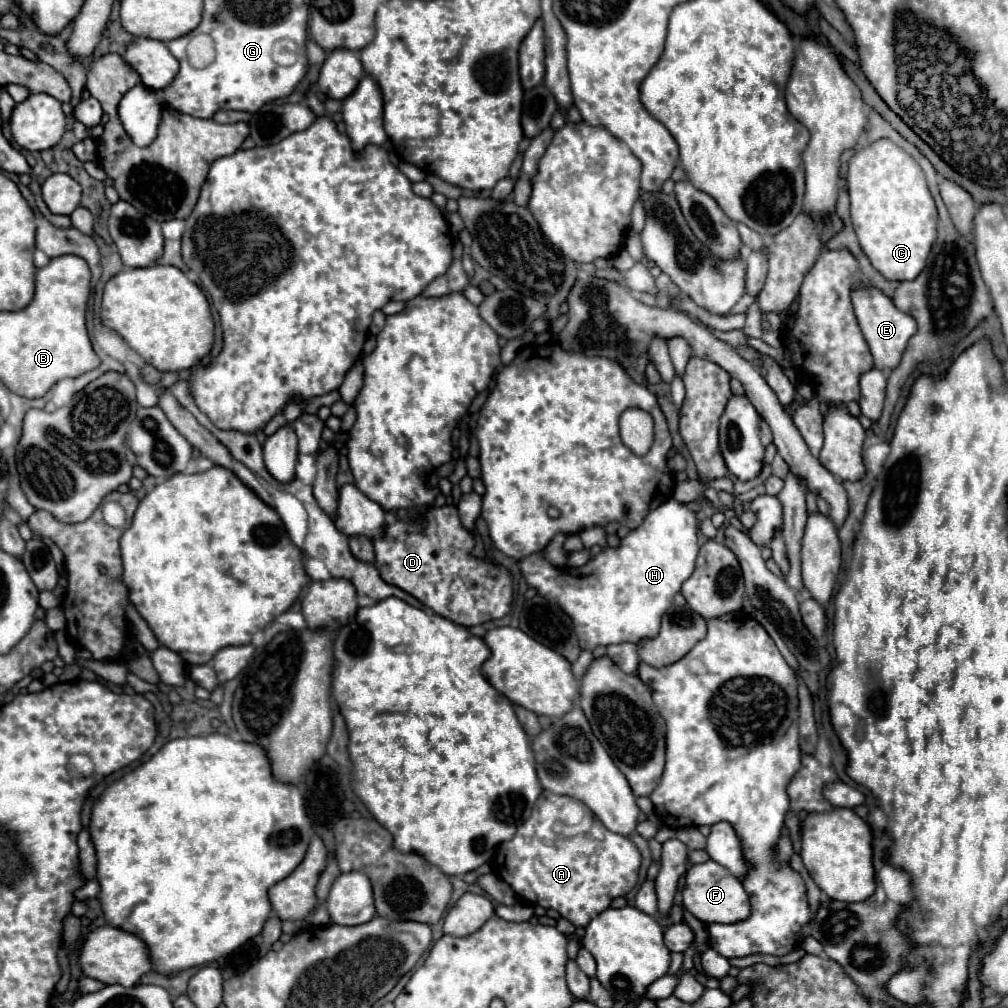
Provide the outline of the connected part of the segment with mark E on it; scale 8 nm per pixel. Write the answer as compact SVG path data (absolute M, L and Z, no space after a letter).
M866 288L866 290L854 290L852 302L856 310L858 324L862 328L862 334L870 346L870 352L874 356L874 368L878 370L894 370L906 350L908 340L916 334L916 320L908 314L902 314L894 302L884 296L878 288Z

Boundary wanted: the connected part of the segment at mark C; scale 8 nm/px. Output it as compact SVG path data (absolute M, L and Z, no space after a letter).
M880 138L858 150L848 164L850 216L862 252L886 280L914 280L936 240L938 210L918 162L894 142Z

